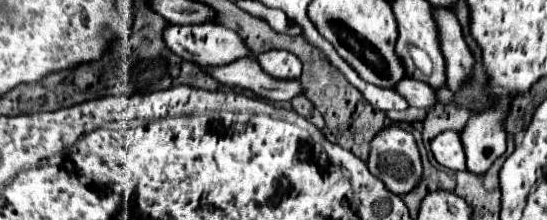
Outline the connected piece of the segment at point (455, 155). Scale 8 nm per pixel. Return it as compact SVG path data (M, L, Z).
M444 131L442 135L436 135L432 139L430 147L432 147L432 153L440 165L444 165L452 171L466 169L466 157L464 157L464 149L462 149L458 133Z

